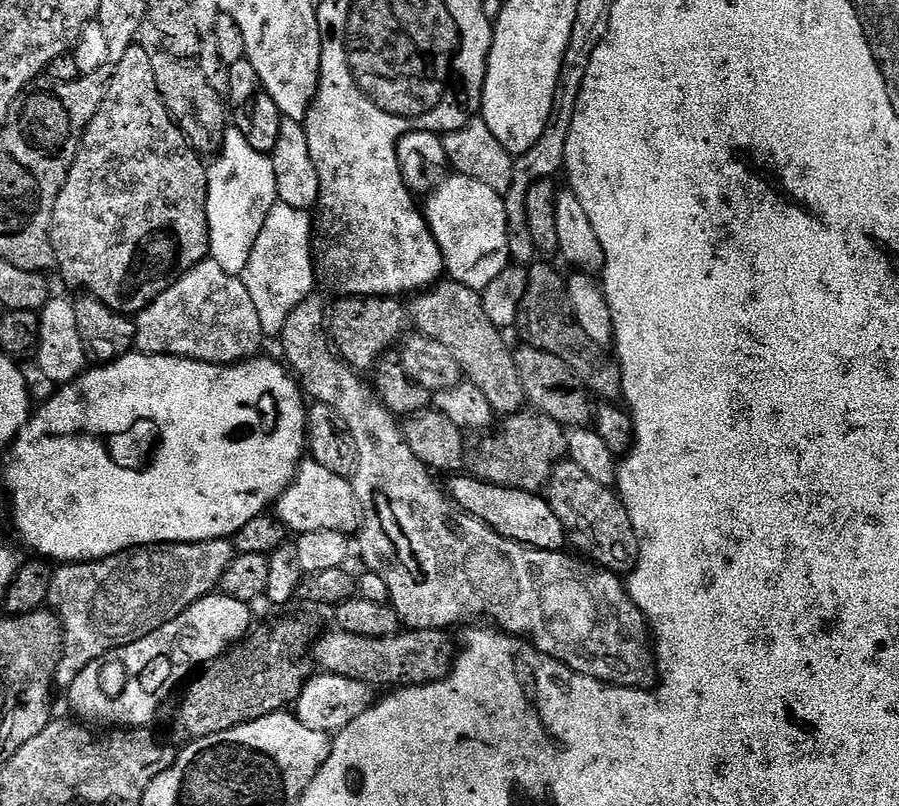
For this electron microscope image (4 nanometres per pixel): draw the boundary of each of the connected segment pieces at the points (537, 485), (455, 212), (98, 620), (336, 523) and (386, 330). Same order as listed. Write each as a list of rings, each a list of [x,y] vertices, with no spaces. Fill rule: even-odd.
[[[523,408],[503,422],[500,433],[487,433],[476,447],[465,451],[465,471],[487,484],[541,493],[551,483],[556,465],[569,455],[567,429],[540,409],[533,408]]]
[[[463,172],[453,175],[437,188],[427,206],[424,206],[425,219],[443,250],[449,277],[482,292],[511,261],[506,201],[488,183],[470,178]]]
[[[200,538],[191,544],[137,546],[105,560],[61,563],[52,574],[48,604],[61,618],[69,650],[55,683],[70,685],[74,674],[89,661],[114,651],[122,641],[142,638],[178,618],[219,585],[233,559],[231,539]],[[76,647],[79,650],[72,650]]]
[[[312,458],[301,463],[295,480],[288,485],[283,496],[274,504],[275,515],[283,522],[289,533],[342,532],[352,534],[362,524],[362,513],[356,502],[355,487],[345,477],[326,470]]]
[[[349,296],[340,298],[330,308],[330,340],[341,360],[349,368],[368,374],[380,363],[381,357],[397,347],[396,343],[410,328],[410,312],[396,298],[383,296]]]

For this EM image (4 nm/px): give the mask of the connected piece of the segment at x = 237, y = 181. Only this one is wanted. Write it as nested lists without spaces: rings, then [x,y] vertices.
[[[230,128],[223,133],[218,155],[206,170],[208,230],[216,232],[216,228],[220,228],[220,220],[224,220],[224,228],[228,228],[228,224],[240,224],[240,228],[244,228],[244,216],[236,220],[236,216],[228,216],[228,212],[236,212],[236,208],[244,208],[244,204],[252,204],[252,196],[256,196],[256,204],[260,204],[260,208],[264,208],[266,214],[276,203],[278,197],[273,162],[269,155],[265,153],[263,155],[254,147],[256,146],[245,137],[241,129]]]

